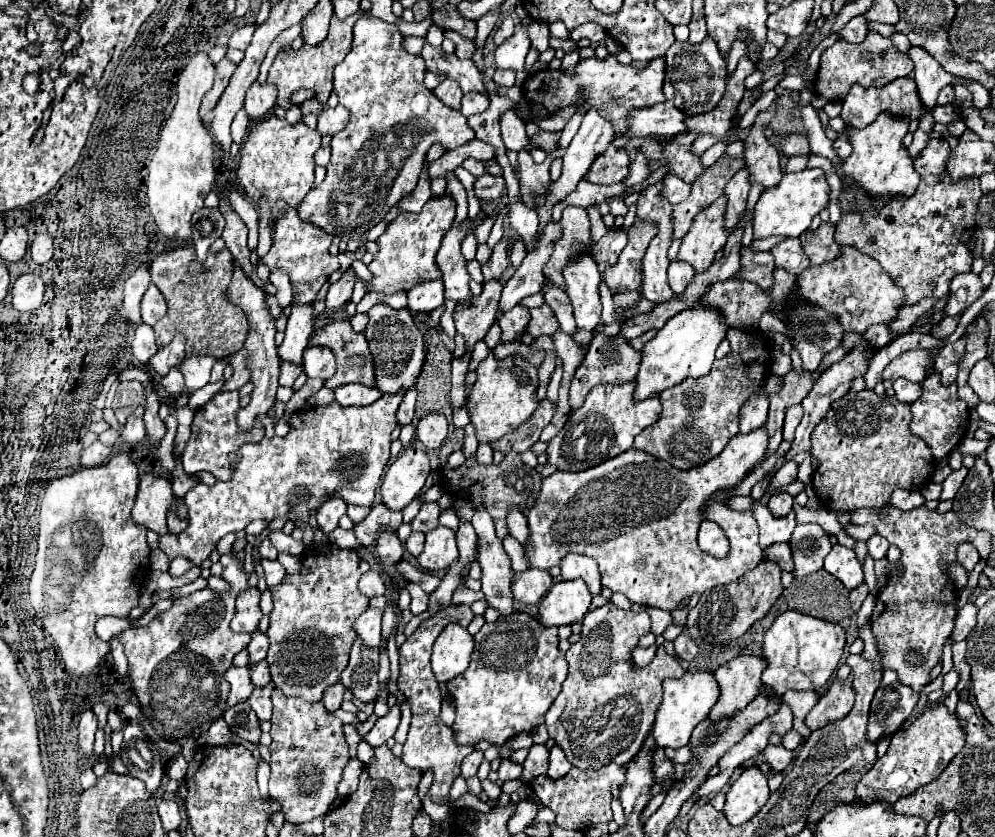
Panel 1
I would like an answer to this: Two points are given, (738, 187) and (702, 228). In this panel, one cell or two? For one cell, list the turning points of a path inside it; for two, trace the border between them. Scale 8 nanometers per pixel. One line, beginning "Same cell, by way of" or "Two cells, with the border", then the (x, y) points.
Two cells, with the border (724, 195), (727, 197), (728, 200), (725, 216), (726, 220), (724, 225), (725, 228), (728, 231), (730, 231)

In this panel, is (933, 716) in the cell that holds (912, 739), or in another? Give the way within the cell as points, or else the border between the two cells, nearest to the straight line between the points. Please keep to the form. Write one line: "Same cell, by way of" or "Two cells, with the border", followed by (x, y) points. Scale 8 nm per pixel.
Same cell, by way of (923, 726)

